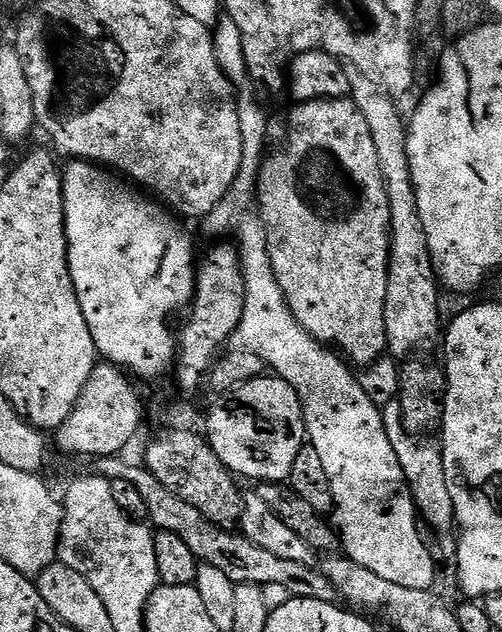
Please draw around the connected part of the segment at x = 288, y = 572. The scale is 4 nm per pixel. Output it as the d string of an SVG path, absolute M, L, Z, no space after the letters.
M121 455L101 457L97 461L97 475L109 481L132 482L132 486L140 490L140 498L144 498L149 523L155 529L171 532L180 537L201 563L216 566L216 570L223 572L234 584L280 586L283 592L287 592L292 598L312 598L316 602L339 603L340 597L336 586L332 586L332 582L328 582L326 575L314 564L280 558L279 555L271 554L269 550L256 546L256 542L243 536L241 531L213 524L211 520L204 518L204 514L200 514L200 510L196 510L196 506L188 506L184 498L176 498L176 494L172 494L172 490L165 488L147 468L139 465L137 468L136 465L122 459L126 458Z

